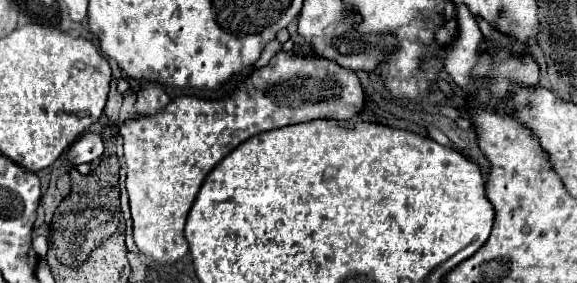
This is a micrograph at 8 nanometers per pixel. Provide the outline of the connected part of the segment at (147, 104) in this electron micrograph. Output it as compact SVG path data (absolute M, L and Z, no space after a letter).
M147 83L137 93L137 111L139 113L155 113L163 111L169 103L169 95L165 93L161 83Z

